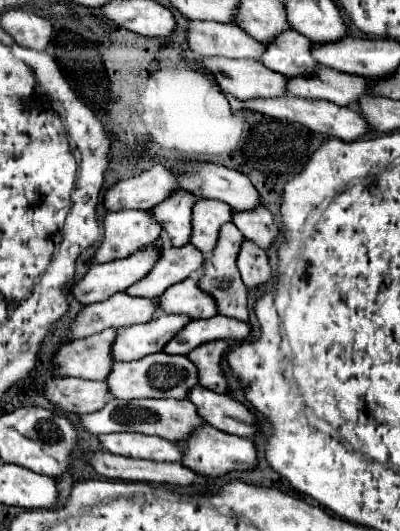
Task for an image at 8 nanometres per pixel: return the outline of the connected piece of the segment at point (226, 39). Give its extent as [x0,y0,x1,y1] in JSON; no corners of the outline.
[188,20,264,58]

